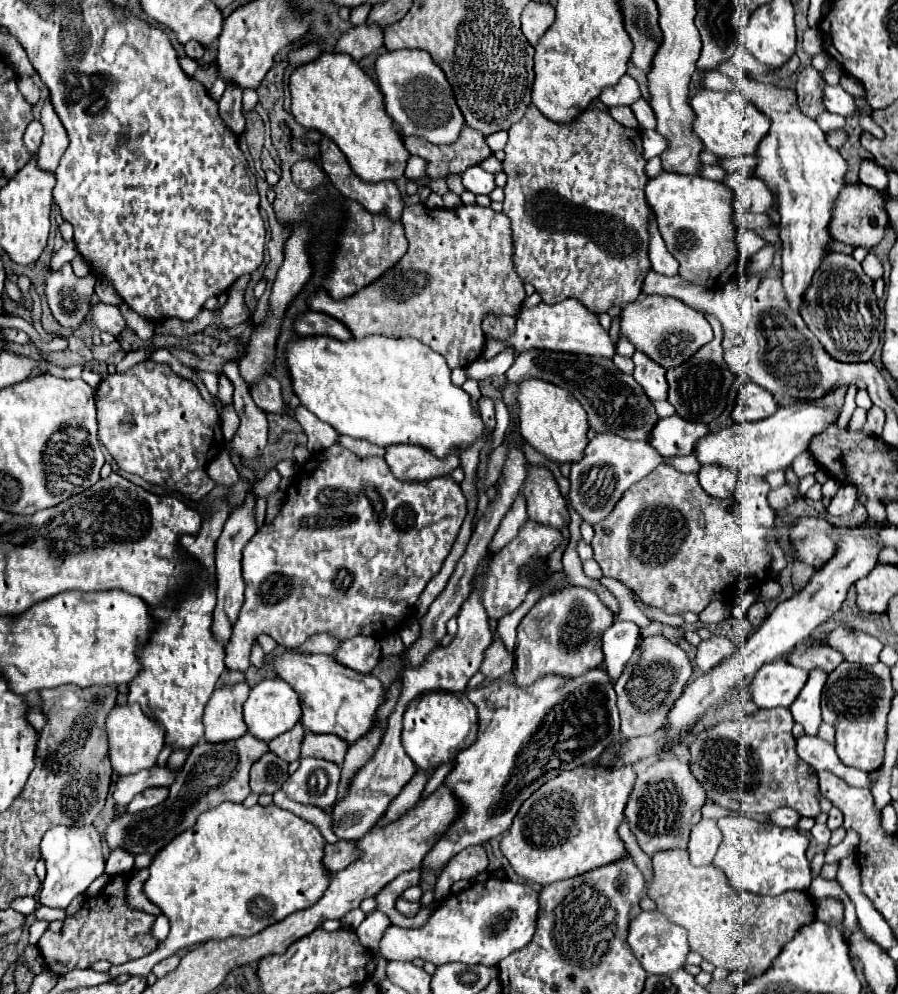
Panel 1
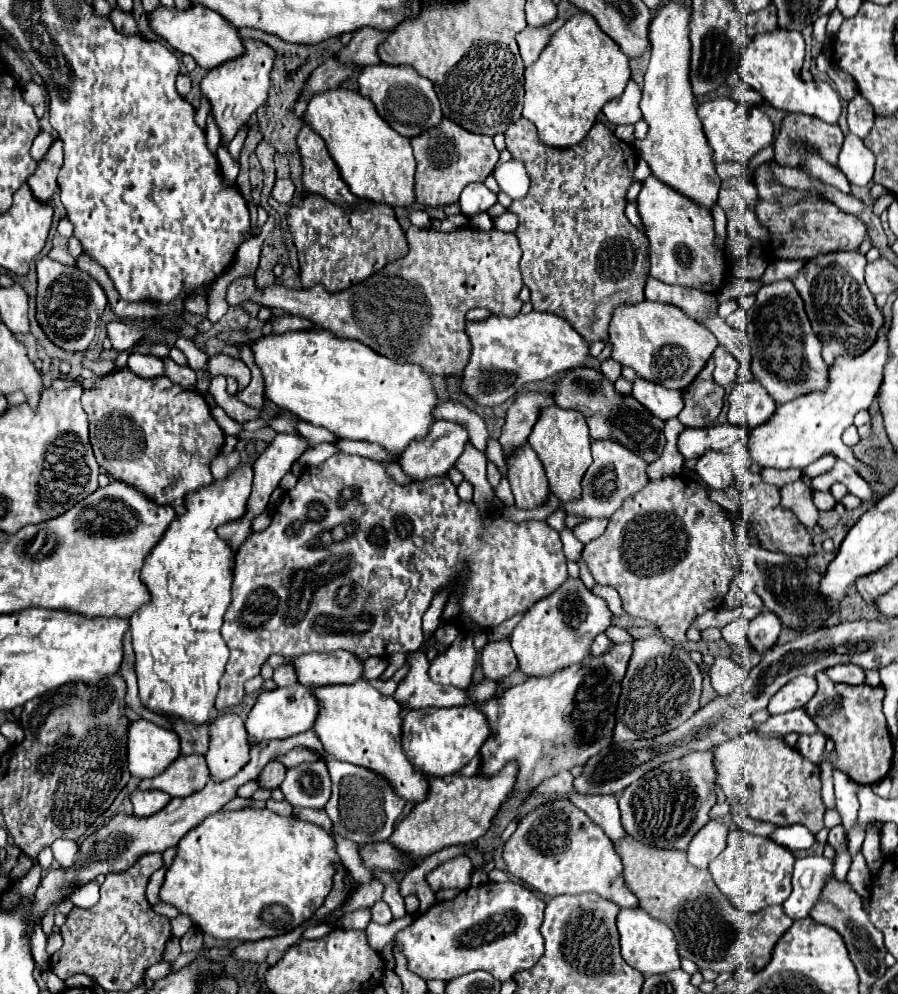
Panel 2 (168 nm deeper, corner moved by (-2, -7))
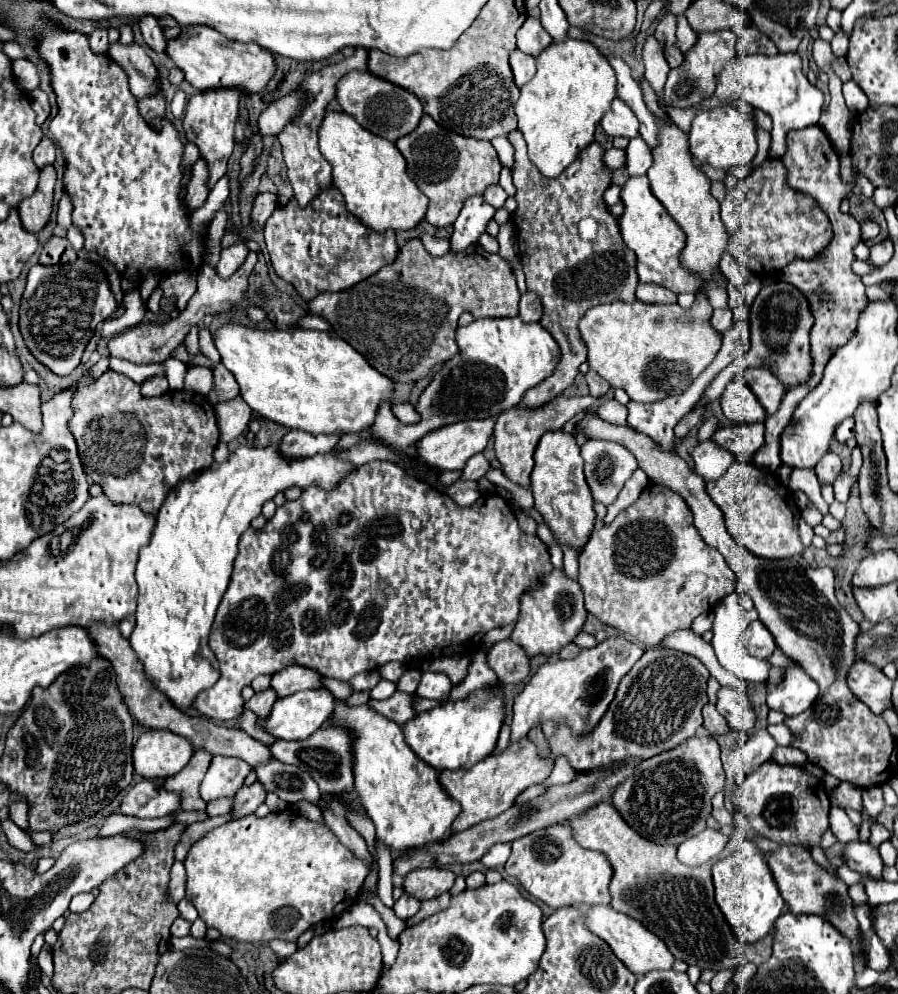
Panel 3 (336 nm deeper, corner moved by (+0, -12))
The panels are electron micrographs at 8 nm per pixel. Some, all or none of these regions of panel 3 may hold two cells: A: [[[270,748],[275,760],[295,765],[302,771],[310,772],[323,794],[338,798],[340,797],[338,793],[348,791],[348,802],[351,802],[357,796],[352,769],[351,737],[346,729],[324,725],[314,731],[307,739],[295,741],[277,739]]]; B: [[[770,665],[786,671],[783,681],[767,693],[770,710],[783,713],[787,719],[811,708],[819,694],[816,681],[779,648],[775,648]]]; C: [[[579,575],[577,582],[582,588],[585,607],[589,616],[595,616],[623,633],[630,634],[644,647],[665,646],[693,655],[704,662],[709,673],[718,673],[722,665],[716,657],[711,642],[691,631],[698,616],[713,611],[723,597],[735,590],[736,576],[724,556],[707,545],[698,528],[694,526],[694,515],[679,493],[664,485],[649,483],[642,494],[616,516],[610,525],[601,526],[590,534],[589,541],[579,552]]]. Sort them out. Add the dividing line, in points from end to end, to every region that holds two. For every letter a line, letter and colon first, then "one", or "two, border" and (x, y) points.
A: one
B: one
C: two, border (690, 630), (676, 630), (661, 645)

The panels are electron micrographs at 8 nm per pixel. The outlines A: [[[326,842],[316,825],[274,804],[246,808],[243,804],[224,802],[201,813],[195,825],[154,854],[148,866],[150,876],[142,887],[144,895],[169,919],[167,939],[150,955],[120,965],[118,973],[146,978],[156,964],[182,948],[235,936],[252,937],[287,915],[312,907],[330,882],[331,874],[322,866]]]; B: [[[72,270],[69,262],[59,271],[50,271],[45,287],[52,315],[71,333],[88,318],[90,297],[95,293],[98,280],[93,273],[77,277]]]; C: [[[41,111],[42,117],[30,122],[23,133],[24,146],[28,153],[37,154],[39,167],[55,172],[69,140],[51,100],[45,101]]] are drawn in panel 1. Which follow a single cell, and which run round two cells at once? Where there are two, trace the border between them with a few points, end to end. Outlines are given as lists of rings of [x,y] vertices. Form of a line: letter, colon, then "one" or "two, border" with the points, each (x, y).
A: one
B: one
C: two, border (39, 120), (42, 125), (42, 136), (37, 153)

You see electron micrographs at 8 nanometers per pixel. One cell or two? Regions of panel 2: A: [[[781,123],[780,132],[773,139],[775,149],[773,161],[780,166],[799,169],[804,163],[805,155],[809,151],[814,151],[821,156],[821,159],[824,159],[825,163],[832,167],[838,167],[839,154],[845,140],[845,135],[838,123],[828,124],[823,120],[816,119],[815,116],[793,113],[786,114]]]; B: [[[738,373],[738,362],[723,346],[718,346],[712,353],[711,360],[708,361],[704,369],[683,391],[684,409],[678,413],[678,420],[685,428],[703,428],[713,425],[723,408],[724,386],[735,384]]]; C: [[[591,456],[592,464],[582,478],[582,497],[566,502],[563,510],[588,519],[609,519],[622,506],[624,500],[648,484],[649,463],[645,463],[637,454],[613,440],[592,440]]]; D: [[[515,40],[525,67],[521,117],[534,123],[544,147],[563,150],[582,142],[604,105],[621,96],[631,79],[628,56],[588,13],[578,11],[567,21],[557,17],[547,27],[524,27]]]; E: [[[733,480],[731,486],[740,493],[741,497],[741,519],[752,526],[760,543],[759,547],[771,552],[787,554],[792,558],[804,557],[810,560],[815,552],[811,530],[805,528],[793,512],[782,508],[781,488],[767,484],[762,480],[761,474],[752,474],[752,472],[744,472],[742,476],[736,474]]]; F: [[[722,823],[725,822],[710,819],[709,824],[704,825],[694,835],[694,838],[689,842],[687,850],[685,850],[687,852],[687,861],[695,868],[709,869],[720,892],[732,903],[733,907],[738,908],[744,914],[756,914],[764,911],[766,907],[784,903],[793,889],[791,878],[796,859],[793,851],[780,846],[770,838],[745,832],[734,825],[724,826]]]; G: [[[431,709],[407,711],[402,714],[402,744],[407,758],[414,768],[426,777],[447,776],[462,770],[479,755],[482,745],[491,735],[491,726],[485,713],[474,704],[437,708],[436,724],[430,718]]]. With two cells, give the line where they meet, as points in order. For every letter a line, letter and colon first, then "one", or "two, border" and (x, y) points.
A: one
B: two, border (712, 359), (713, 379), (723, 386)
C: one
D: two, border (565, 21), (549, 37), (537, 58), (525, 67)
E: one
F: two, border (730, 826), (726, 836), (726, 845), (709, 862), (709, 868)
G: one

